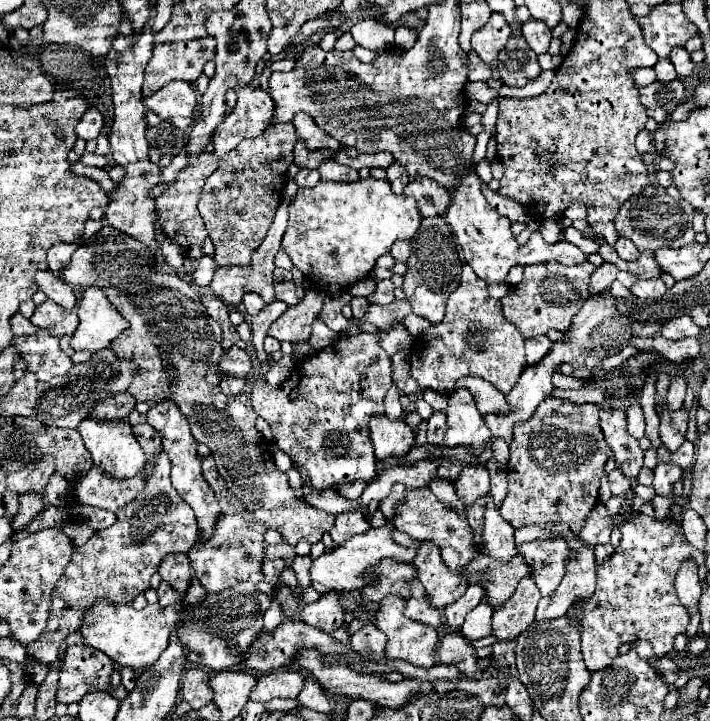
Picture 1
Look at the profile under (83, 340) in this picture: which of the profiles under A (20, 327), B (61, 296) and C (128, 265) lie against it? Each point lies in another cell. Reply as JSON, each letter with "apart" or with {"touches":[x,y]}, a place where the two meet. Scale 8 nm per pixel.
{"A":"apart","B":{"touches":[78,301]},"C":{"touches":[118,311]}}

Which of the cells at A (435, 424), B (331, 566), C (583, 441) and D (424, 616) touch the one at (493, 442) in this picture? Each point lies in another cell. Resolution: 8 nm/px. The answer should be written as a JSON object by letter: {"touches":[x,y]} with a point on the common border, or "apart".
{"A":{"touches":[446,428]},"B":"apart","C":{"touches":[509,453]},"D":"apart"}

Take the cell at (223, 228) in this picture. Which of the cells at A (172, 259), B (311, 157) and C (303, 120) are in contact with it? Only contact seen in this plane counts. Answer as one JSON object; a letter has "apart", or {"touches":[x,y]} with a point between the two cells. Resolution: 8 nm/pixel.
{"A":"apart","B":{"touches":[293,150]},"C":{"touches":[294,130]}}

